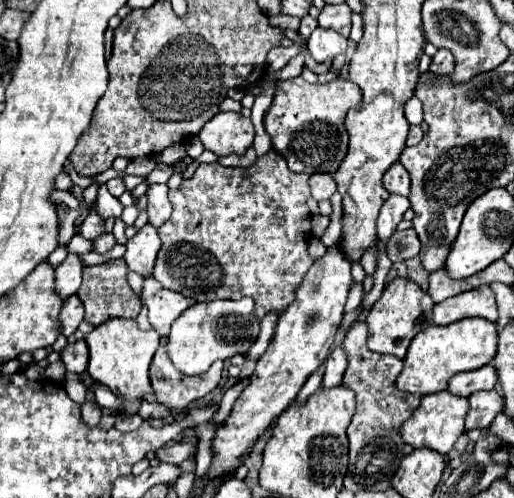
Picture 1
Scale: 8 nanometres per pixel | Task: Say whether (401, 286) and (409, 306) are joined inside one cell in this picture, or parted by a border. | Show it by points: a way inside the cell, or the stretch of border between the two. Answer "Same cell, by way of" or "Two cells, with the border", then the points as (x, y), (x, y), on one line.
Same cell, by way of (401, 306)

